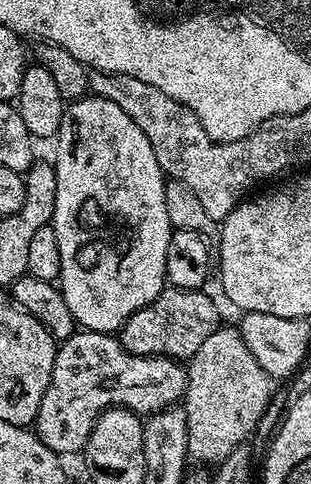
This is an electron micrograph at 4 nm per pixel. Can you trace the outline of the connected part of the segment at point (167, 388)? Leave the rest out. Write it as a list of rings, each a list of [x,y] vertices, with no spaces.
[[[77,329],[69,339],[57,346],[50,385],[42,397],[34,430],[42,445],[46,445],[51,451],[80,453],[96,424],[96,418],[108,407],[125,407],[127,411],[135,411],[137,415],[147,417],[155,411],[165,411],[167,407],[177,406],[183,400],[187,384],[188,373],[183,362],[168,359],[164,355],[135,355],[120,344],[115,334]]]

